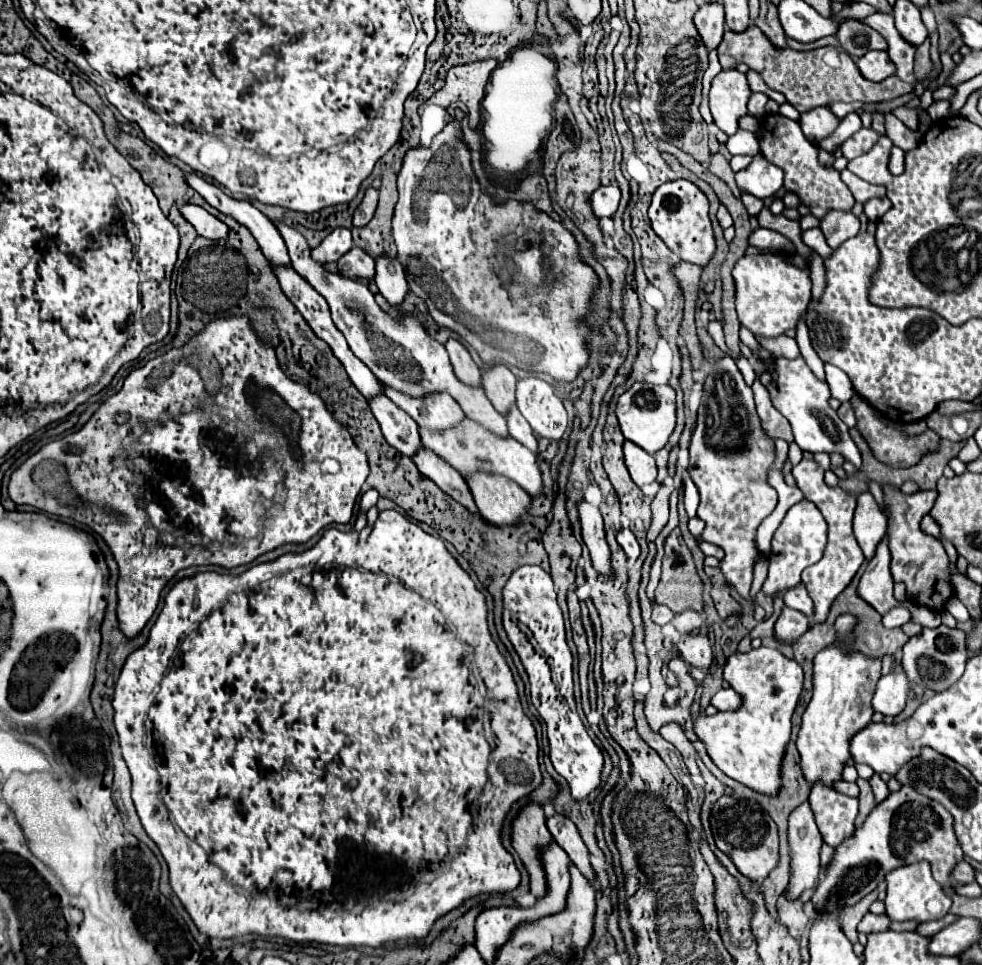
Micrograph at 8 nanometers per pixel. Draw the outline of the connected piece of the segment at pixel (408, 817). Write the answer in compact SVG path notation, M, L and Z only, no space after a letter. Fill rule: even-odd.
M381 511L373 533L359 545L353 545L349 533L331 529L325 531L321 541L309 551L287 553L271 563L255 565L239 577L209 571L179 581L167 593L147 643L127 657L115 683L113 709L121 753L131 771L131 797L139 819L167 861L171 889L197 929L207 937L231 939L257 933L339 947L381 947L399 939L423 939L435 919L465 899L479 893L505 893L519 885L519 871L511 853L501 845L499 833L509 807L541 783L535 729L523 713L513 675L497 645L491 641L485 597L449 555L441 537L425 533L397 511ZM478 686L485 686L487 691L494 746L483 735L483 695ZM215 863L227 883L215 883Z

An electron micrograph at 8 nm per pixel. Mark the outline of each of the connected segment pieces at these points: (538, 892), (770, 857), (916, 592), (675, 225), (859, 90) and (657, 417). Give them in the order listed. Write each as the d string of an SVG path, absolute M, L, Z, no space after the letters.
M527 803L511 823L511 845L517 851L529 873L529 891L535 897L543 897L543 869L539 859L535 859L535 845L545 845L553 841L541 803Z
M723 795L711 809L711 831L715 845L735 863L735 867L751 881L763 881L779 861L779 833L771 815L755 801L737 801L731 795Z
M887 485L887 487L883 487L881 511L887 517L887 543L889 543L889 551L891 551L893 581L905 583L907 597L913 603L939 613L945 609L945 603L953 597L951 577L959 571L955 565L949 563L943 545L935 537L925 535L919 529L919 523L921 523L923 515L927 515L931 511L935 497L937 497L935 491L917 491L913 495L903 495L897 487Z
M677 179L677 181L663 183L653 193L647 215L655 235L661 237L661 241L671 251L679 253L683 261L689 261L701 267L707 265L707 261L711 259L711 253L715 253L715 237L709 221L709 203L707 203L707 197L691 181Z
M749 27L747 33L731 33L727 29L721 45L717 47L723 69L731 69L737 63L745 63L749 69L757 71L773 91L783 93L787 103L791 103L799 113L807 113L815 107L827 105L829 101L881 103L881 101L891 101L891 99L897 99L901 95L915 91L913 85L899 81L899 77L889 77L883 83L867 81L859 73L855 61L851 57L847 57L847 53L843 53L843 51L837 53L839 65L831 67L823 61L827 51L829 51L829 47L821 47L821 49L805 51L805 53L793 51L793 49L783 49L783 51L771 49L771 43L767 41L767 37L763 37L763 33L759 33L759 27Z
M633 383L617 401L615 415L625 439L633 441L647 453L657 453L665 447L669 435L675 429L675 391L669 385Z

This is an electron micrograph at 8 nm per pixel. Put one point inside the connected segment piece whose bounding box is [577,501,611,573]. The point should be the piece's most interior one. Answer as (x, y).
(589, 516)

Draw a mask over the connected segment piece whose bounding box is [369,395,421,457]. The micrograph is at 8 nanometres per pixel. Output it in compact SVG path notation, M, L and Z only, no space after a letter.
M383 395L371 397L369 407L381 425L387 443L395 447L399 453L405 453L409 457L415 455L417 449L421 447L417 423L411 417L407 417L407 413L403 413L403 409L399 409L391 399Z

